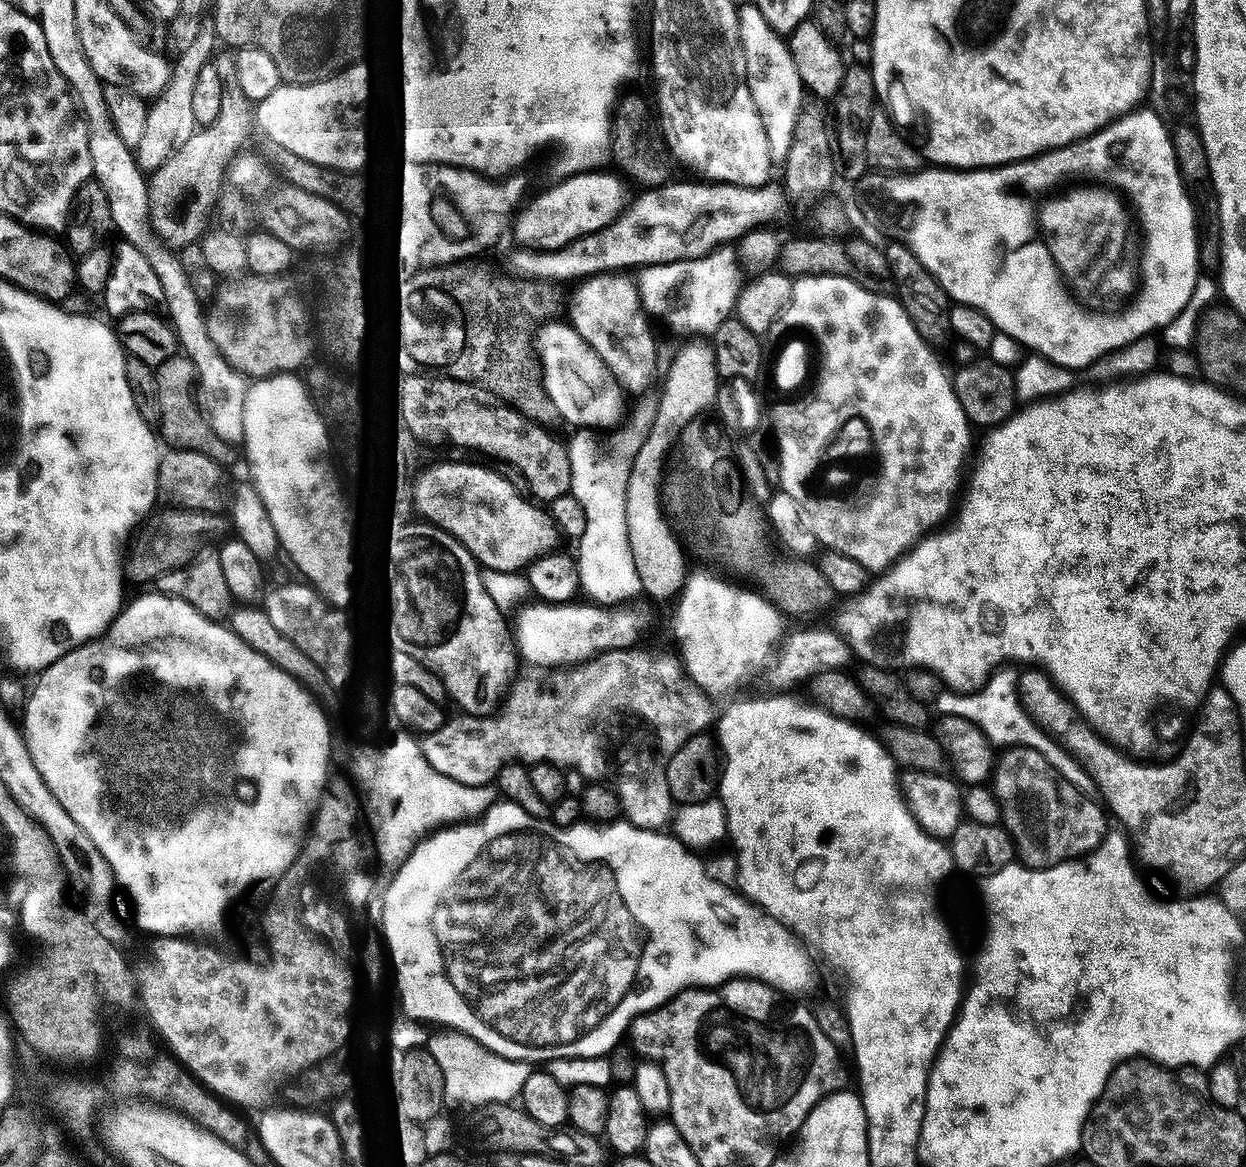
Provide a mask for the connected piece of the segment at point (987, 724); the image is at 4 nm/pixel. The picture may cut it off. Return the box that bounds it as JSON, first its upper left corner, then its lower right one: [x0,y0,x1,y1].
[938,666,1049,748]

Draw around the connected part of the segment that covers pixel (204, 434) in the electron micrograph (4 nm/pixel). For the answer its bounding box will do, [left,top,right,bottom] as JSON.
[138,358,220,456]

